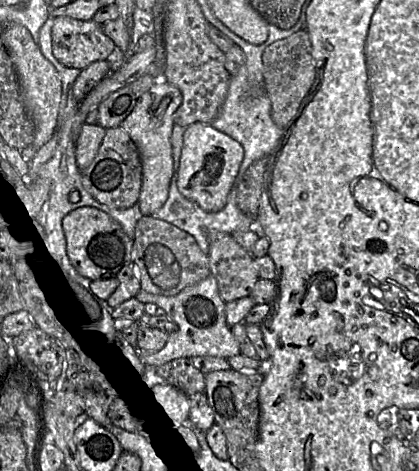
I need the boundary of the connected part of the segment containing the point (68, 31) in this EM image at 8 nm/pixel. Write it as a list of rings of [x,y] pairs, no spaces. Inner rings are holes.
[[[55,17],[51,31],[52,52],[63,65],[82,70],[93,62],[109,60],[116,54],[116,45],[104,32],[102,24],[91,20],[71,17]]]

